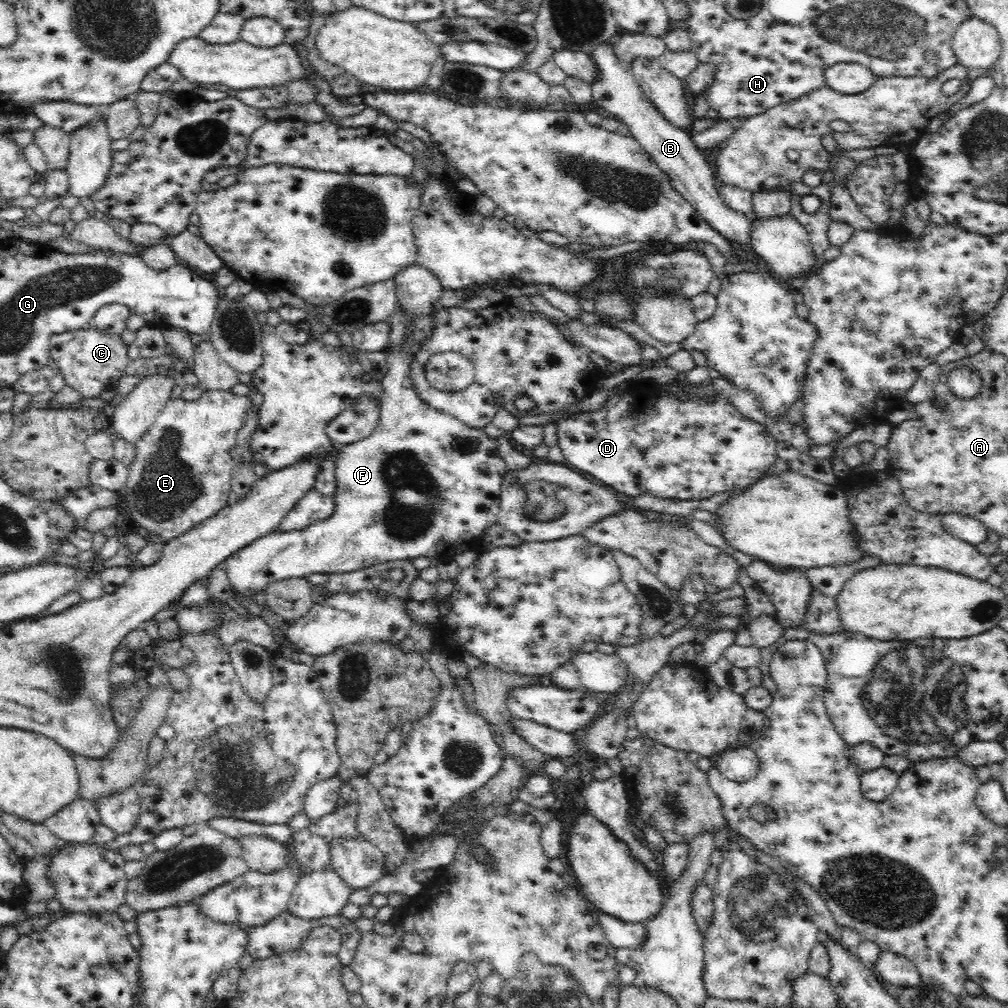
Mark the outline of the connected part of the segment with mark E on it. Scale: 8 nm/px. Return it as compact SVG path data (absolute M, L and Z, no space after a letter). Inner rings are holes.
M204 390L202 396L194 400L184 400L182 397L167 400L148 432L135 444L136 460L129 466L129 477L124 488L126 506L138 529L165 544L186 534L229 504L228 494L232 492L231 478L236 466L230 450L236 447L238 432L253 409L250 397L230 391Z

